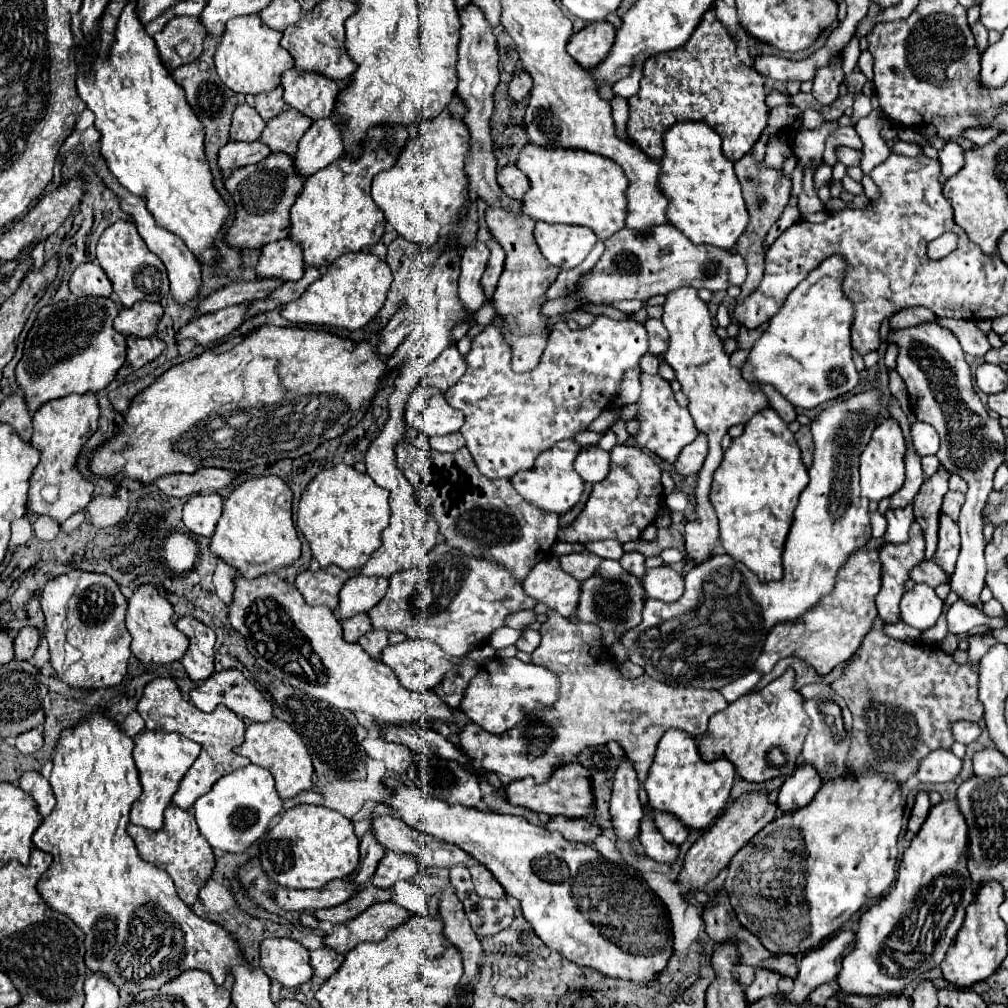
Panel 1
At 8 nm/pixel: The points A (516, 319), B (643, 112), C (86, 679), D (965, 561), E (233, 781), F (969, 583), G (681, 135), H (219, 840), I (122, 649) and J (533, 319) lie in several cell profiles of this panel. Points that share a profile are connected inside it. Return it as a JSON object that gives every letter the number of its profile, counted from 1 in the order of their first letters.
{"A":1,"B":2,"C":3,"D":4,"E":5,"F":4,"G":6,"H":5,"I":3,"J":1}

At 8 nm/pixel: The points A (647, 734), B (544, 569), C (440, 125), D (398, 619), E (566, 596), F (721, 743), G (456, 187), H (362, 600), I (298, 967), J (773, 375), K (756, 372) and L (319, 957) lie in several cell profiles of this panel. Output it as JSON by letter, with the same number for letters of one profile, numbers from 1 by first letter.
{"A":1,"B":2,"C":3,"D":4,"E":2,"F":5,"G":3,"H":6,"I":7,"J":8,"K":8,"L":9}

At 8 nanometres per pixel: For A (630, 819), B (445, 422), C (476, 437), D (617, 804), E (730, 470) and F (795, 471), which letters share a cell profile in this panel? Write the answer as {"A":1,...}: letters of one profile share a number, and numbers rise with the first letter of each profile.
{"A":1,"B":2,"C":3,"D":1,"E":4,"F":4}

